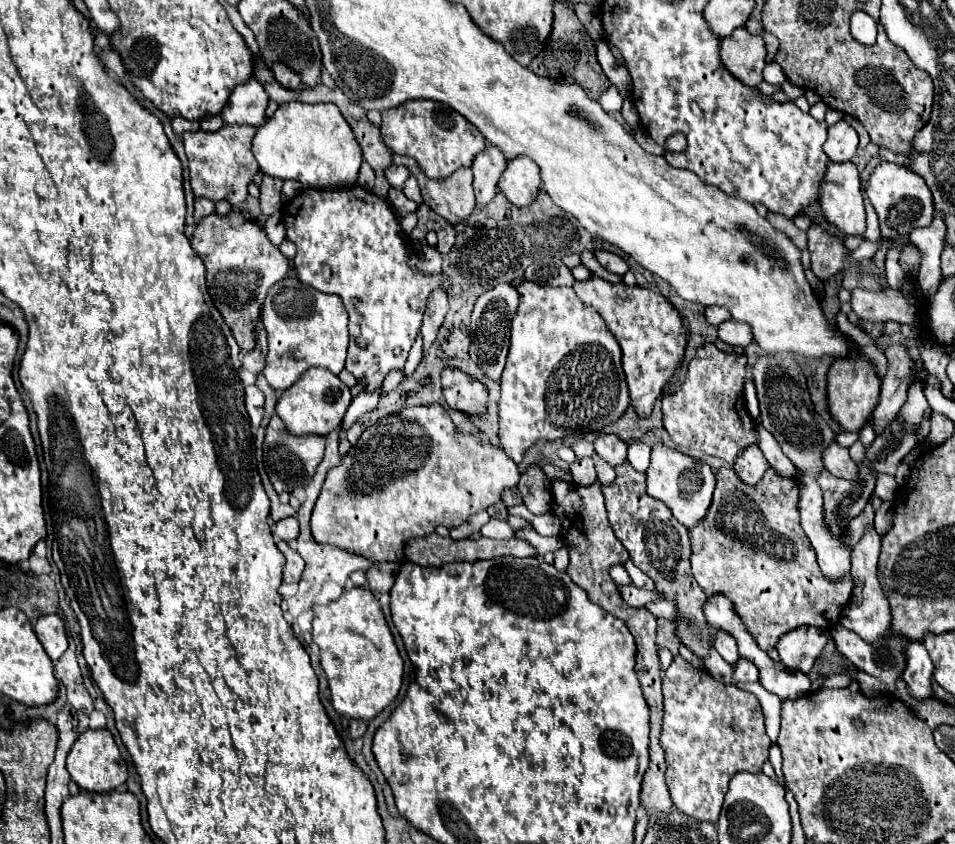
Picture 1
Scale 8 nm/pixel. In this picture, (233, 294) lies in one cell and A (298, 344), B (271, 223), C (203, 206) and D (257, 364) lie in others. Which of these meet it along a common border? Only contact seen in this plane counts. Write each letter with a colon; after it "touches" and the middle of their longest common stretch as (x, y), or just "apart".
A: touches (267, 293)
B: touches (268, 236)
C: touches (206, 216)
D: touches (257, 339)

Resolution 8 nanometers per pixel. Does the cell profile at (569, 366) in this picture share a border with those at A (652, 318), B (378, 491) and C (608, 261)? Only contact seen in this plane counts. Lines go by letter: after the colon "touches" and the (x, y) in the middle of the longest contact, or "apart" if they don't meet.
A: touches (612, 334)
B: touches (508, 455)
C: apart

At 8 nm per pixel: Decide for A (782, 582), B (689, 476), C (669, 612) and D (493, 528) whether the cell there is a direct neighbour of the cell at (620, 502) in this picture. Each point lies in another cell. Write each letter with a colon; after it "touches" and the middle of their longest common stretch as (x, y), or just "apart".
A: touches (691, 567)
B: touches (663, 503)
C: touches (676, 608)
D: apart

